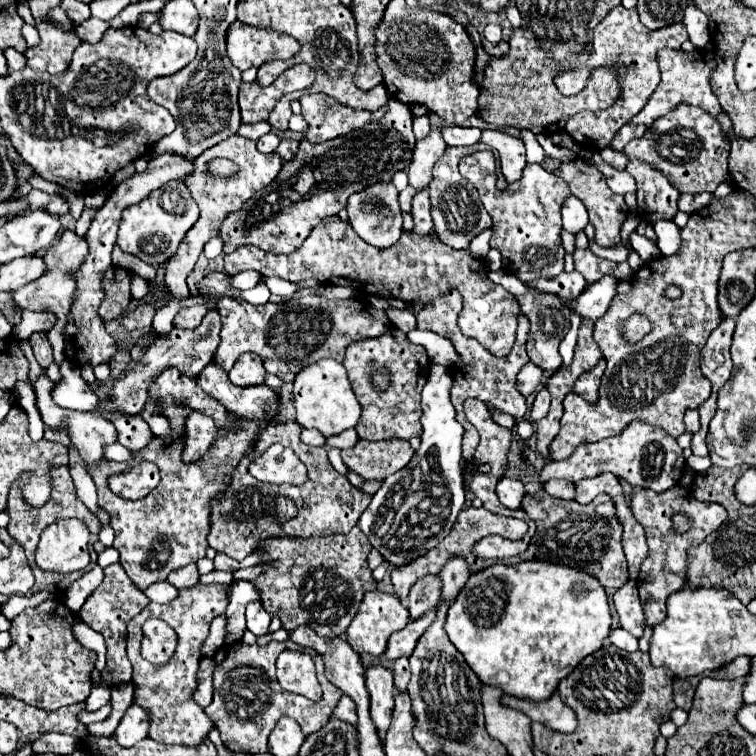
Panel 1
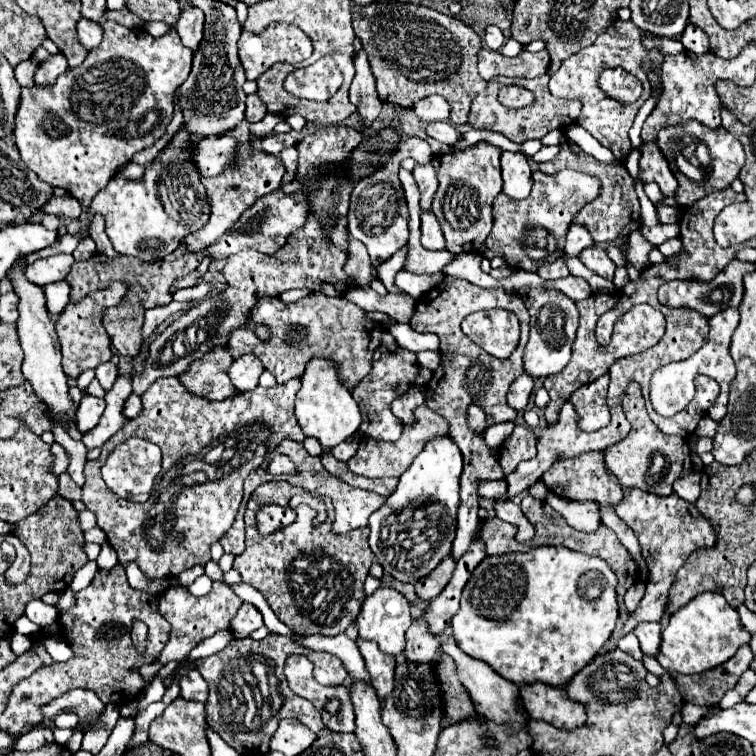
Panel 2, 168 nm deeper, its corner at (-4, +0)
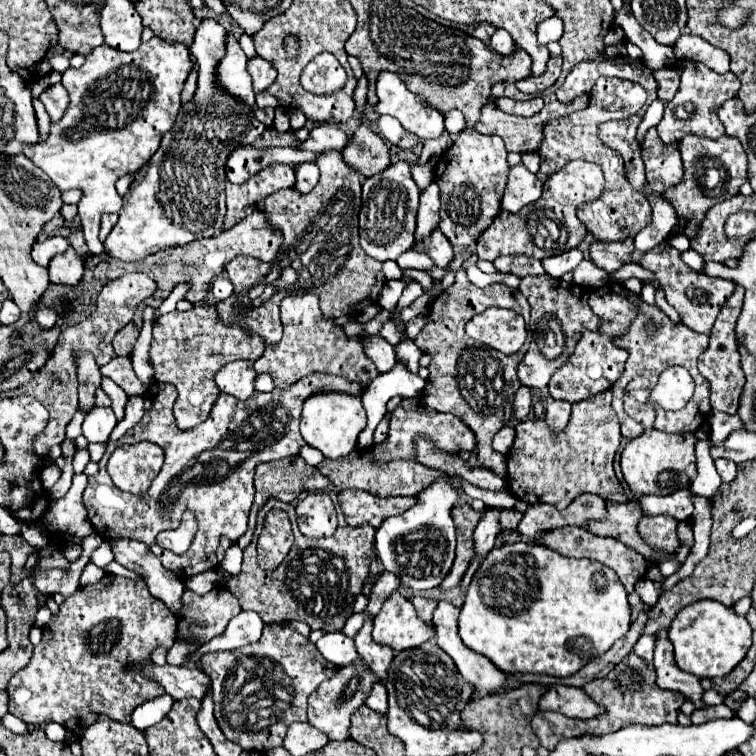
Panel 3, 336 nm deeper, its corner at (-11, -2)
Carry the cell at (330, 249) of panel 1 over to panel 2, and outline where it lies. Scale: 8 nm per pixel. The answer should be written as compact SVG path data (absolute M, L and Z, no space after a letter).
M488 309L474 311L462 321L462 331L476 345L498 359L510 357L518 345L518 317L512 311Z

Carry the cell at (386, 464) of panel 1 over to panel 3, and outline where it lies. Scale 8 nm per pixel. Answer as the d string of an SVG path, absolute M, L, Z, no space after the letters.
M421 397L413 399L403 399L397 409L391 413L391 427L389 427L389 437L383 445L371 447L371 453L379 461L379 465L393 461L393 459L413 459L413 437L415 435L427 435L435 441L435 447L447 453L459 453L459 451L473 451L475 449L475 433L459 421L459 417L451 413L439 413L427 405L423 405Z

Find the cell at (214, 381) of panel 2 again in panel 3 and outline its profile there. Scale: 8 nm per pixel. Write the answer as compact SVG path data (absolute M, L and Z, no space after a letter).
M199 305L187 313L171 311L159 317L153 327L149 359L155 369L155 381L175 385L179 393L173 407L175 425L179 429L193 429L197 423L203 423L219 397L215 373L235 359L257 359L263 349L265 341L257 333L247 333L243 327L235 329L235 325L223 325L215 305Z

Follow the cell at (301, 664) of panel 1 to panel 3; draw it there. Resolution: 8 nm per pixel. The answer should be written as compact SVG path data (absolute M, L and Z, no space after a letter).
M357 659L355 663L339 667L335 677L323 681L323 685L319 685L319 689L309 697L309 723L313 727L317 727L319 731L327 733L327 737L331 741L349 739L349 719L351 719L353 711L365 703L365 699L371 693L371 685L375 681L381 681L381 679L375 677L375 673L371 673L371 669L367 669L363 659Z

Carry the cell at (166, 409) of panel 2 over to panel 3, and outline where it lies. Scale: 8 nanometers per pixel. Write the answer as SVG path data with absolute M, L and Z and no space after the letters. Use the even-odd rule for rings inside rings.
M311 373L297 381L287 389L273 389L269 393L255 391L249 401L239 401L231 395L223 395L213 403L211 415L207 421L197 425L191 431L179 431L175 427L173 405L177 399L177 391L173 385L159 385L153 381L145 393L145 415L143 419L131 427L119 441L109 441L103 459L99 461L99 471L89 477L87 489L83 493L83 503L93 523L95 531L101 537L129 537L135 541L143 541L157 553L155 537L165 529L177 529L181 515L185 511L193 511L199 521L199 531L187 553L175 555L171 551L161 553L161 563L167 571L177 575L197 575L209 569L217 569L219 561L215 557L215 549L219 547L219 537L227 535L231 541L237 541L247 531L247 517L253 505L253 473L259 463L271 463L277 459L285 459L297 455L305 445L305 439L299 431L299 415L301 405L313 393L347 393L353 397L363 395L363 385L355 385L355 381L345 381L337 375L327 373ZM149 441L159 445L165 451L165 463L149 491L143 495L131 495L117 489L107 473L109 455L121 445L133 445ZM221 441L235 441L235 445L243 445L243 453L247 457L235 457L235 461L219 461L205 463L201 471L193 471L191 467L197 463L199 455L205 451L213 451Z

